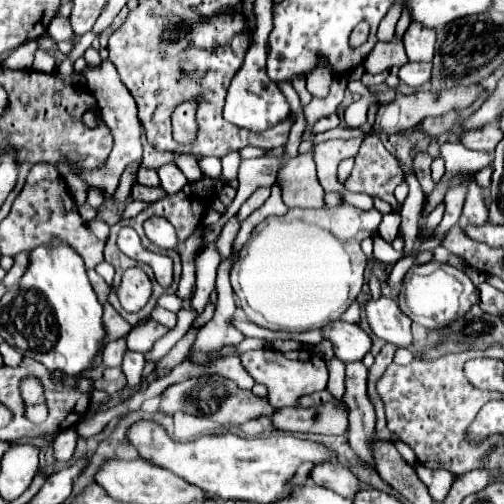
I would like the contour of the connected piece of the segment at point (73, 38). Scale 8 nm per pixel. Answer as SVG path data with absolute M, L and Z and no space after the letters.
M55 17L55 19L51 21L47 33L53 37L55 43L61 43L61 41L71 41L73 45L79 43L79 37L73 33L67 17Z

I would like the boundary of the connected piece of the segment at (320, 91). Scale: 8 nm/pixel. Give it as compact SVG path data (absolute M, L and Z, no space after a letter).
M319 61L317 69L307 75L307 89L313 97L327 97L329 95L329 80L333 80L331 67L325 61Z

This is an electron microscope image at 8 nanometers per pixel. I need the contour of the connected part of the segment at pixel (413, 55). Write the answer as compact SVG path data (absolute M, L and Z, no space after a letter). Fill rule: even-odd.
M411 23L403 35L403 45L409 61L433 61L435 55L435 31L419 23Z

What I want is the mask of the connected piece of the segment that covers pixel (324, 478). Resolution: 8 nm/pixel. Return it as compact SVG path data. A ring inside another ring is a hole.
M337 463L315 465L313 473L311 473L311 481L315 485L333 489L335 493L339 493L343 497L353 497L361 489L357 477L347 467L341 467Z

